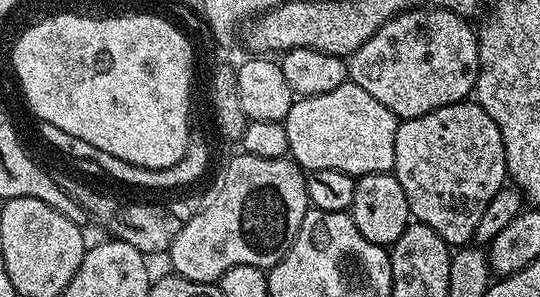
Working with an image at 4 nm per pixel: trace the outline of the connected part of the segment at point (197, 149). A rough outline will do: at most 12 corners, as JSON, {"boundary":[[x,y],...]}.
{"boundary":[[41,123],[52,148],[89,160],[132,188],[184,188],[204,176],[208,144],[196,134],[174,166],[143,168],[58,126]]}

